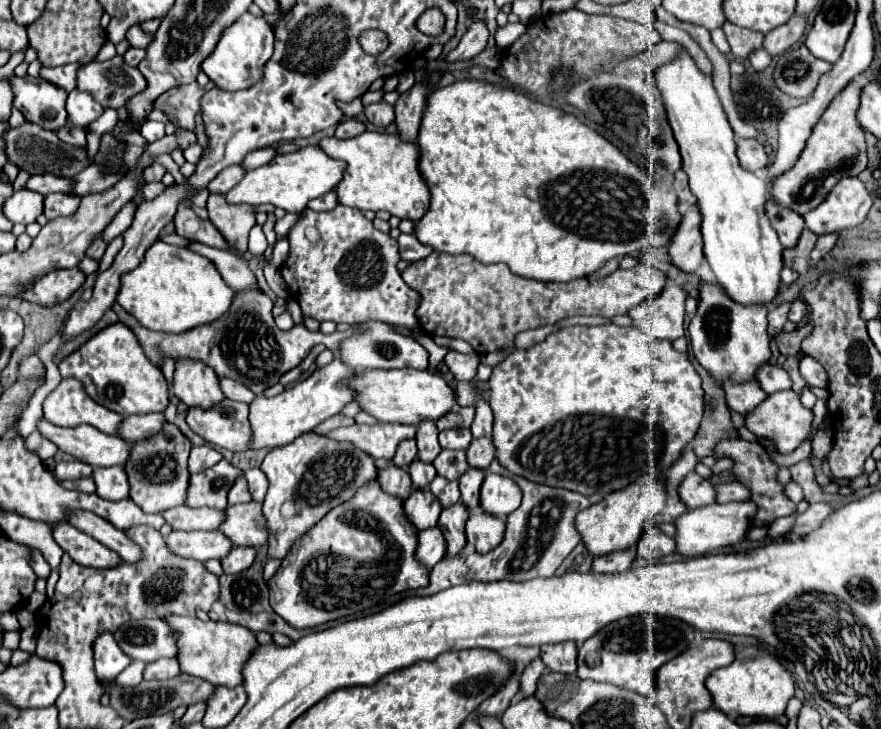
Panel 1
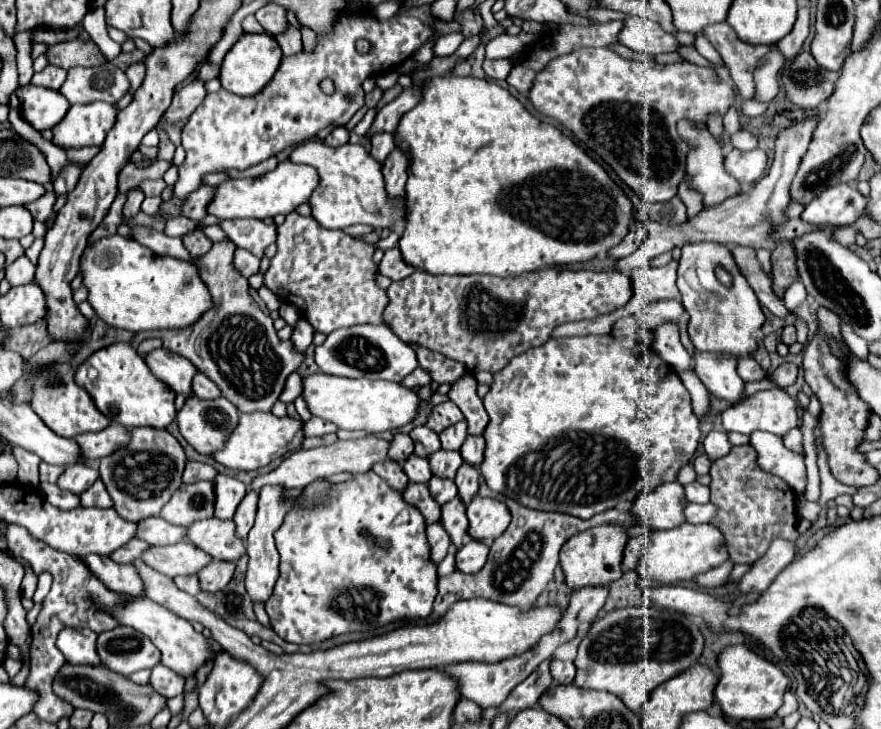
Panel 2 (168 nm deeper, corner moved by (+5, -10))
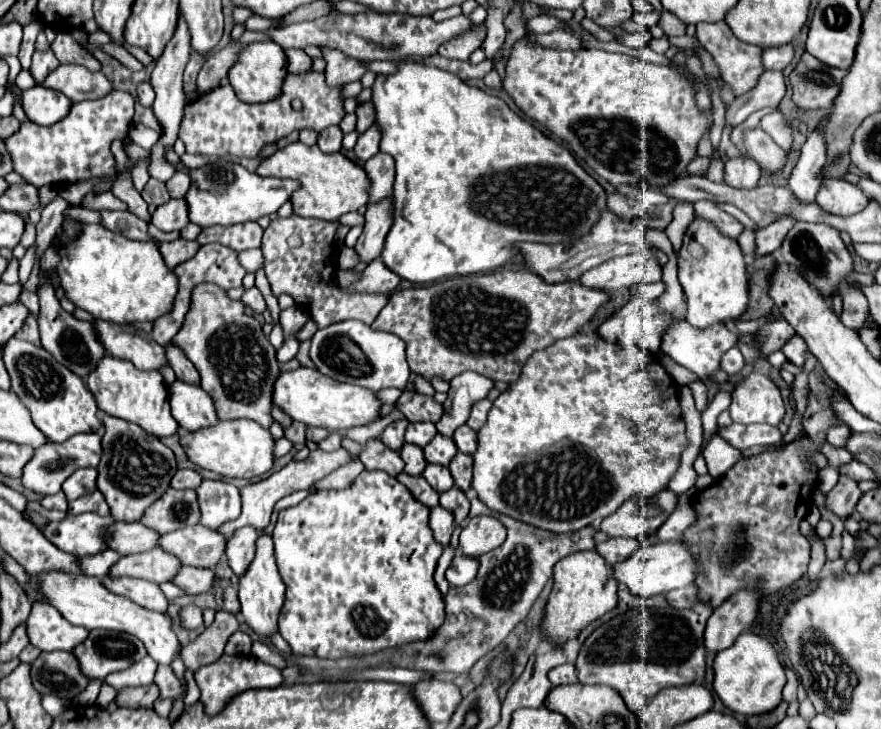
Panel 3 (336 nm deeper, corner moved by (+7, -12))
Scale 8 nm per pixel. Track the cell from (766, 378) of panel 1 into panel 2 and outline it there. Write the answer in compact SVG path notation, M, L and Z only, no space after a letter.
M752 357L738 359L738 375L744 381L762 381L762 379L766 379L766 371Z

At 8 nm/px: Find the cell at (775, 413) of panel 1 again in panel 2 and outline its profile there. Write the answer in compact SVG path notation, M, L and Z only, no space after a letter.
M780 387L770 391L758 391L748 397L748 403L740 403L740 407L728 407L722 413L724 431L738 431L744 435L752 435L754 431L768 431L778 437L784 437L788 431L798 427L798 407L796 401Z

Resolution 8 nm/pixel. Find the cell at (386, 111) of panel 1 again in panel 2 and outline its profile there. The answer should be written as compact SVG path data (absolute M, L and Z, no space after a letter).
M380 131L380 133L372 135L370 143L372 143L372 151L370 151L372 157L382 163L388 157L388 153L394 149L394 135Z

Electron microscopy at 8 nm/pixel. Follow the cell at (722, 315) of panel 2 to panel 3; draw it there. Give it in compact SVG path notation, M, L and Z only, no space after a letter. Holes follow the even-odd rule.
M696 215L686 233L684 243L680 249L678 259L678 279L684 287L686 301L688 301L688 313L686 319L696 327L706 327L712 323L724 323L726 319L736 321L746 311L748 305L748 277L746 277L746 261L744 253L736 239L722 235L718 227L700 215ZM692 245L700 245L702 253L692 253Z

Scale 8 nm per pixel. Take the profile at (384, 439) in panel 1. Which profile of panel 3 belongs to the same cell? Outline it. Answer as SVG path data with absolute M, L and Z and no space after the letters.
M316 449L316 451L310 451L308 459L300 461L300 463L290 461L286 467L282 467L282 469L276 471L276 473L272 473L270 477L266 477L266 479L262 479L262 481L258 481L258 483L246 485L244 489L240 489L240 497L242 497L242 513L240 513L240 517L234 519L234 521L228 521L226 525L220 525L220 527L218 527L218 533L224 535L226 541L230 541L232 535L234 535L234 531L238 531L240 527L246 527L246 525L250 525L250 527L262 531L262 529L270 523L272 507L274 507L282 497L286 497L286 495L290 495L290 493L294 493L294 491L300 491L300 489L310 489L316 481L320 481L322 477L326 477L328 473L332 473L334 469L346 465L346 463L350 463L350 455L348 455L344 449L338 449L338 451L332 451L332 453L326 453L326 451L322 451L322 449Z

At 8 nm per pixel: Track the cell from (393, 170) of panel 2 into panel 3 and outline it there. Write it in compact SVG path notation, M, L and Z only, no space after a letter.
M386 199L384 205L368 207L364 233L354 245L354 251L362 263L370 263L376 257L380 257L386 231L390 229L390 213L388 213L390 207L392 207L392 199Z

